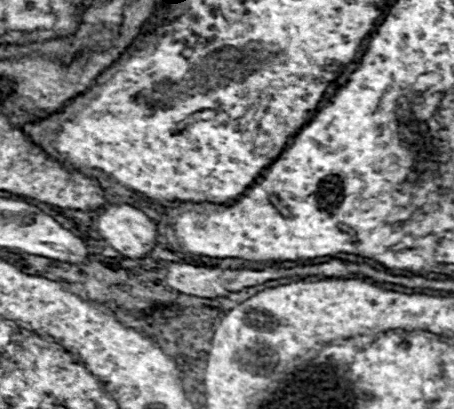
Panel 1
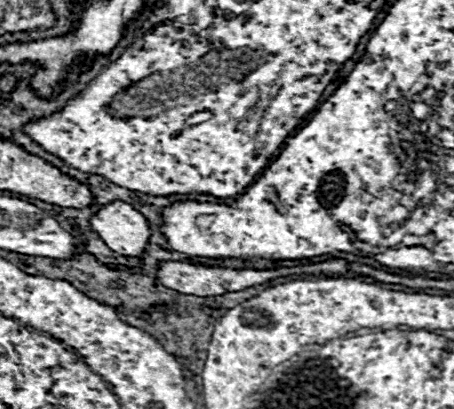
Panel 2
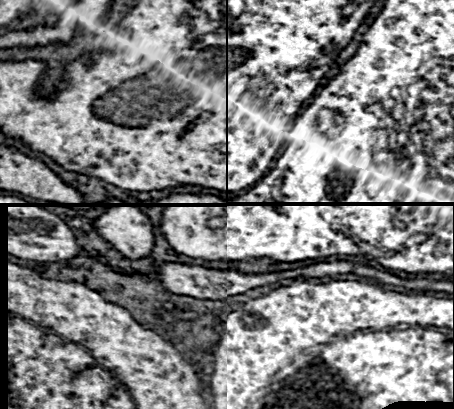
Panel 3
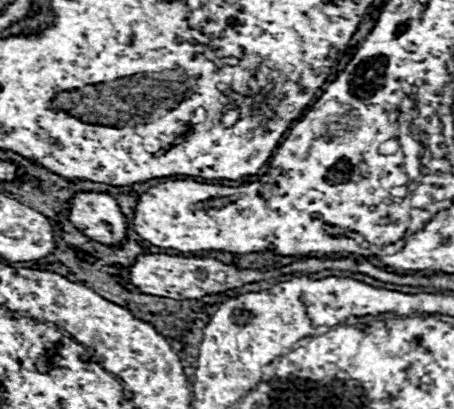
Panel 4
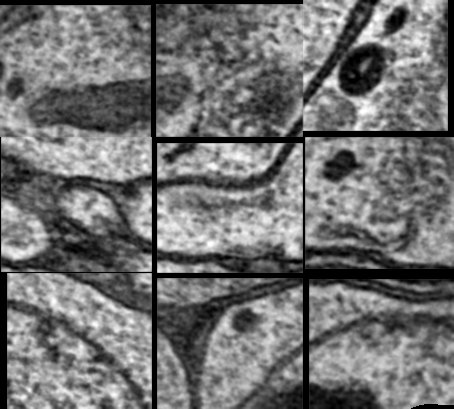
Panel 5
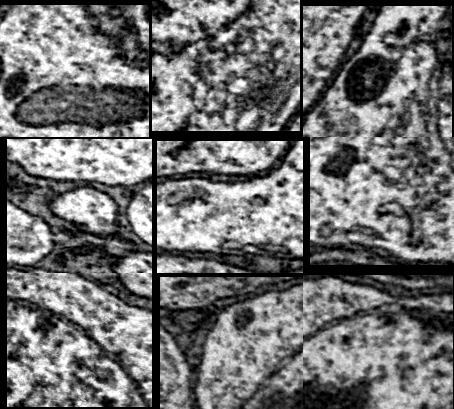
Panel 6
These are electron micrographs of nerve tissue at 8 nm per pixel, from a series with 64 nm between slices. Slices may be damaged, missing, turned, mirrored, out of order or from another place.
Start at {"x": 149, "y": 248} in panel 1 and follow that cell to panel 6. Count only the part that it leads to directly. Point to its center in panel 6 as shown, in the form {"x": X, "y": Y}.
{"x": 92, "y": 208}

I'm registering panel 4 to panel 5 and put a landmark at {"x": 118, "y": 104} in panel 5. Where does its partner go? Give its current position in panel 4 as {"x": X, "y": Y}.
{"x": 118, "y": 99}

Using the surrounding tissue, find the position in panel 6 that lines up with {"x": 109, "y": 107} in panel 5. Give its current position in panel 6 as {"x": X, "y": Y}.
{"x": 106, "y": 107}

